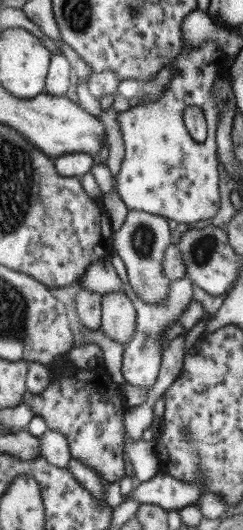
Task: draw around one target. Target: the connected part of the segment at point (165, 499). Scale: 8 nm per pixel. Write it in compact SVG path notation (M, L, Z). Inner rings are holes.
M159 470L153 477L140 482L124 499L137 499L141 504L153 504L164 510L179 510L192 505L205 493L203 481L183 483Z

